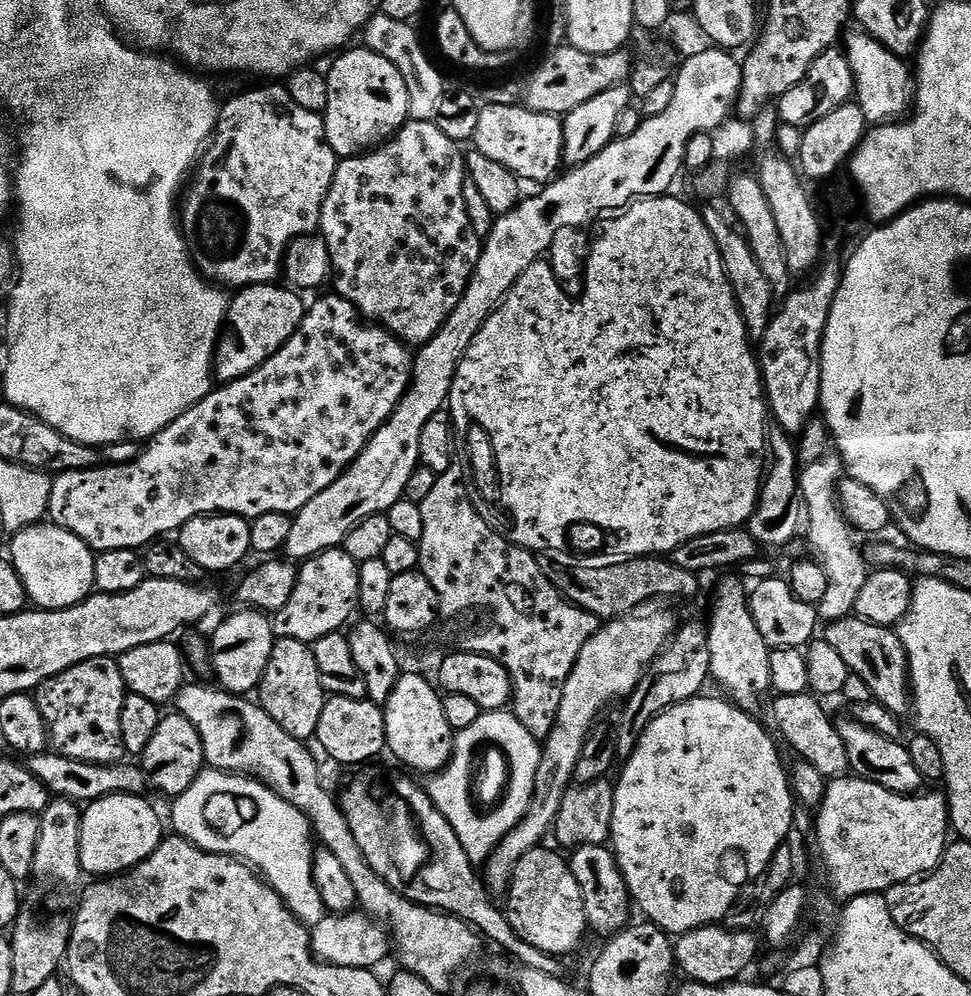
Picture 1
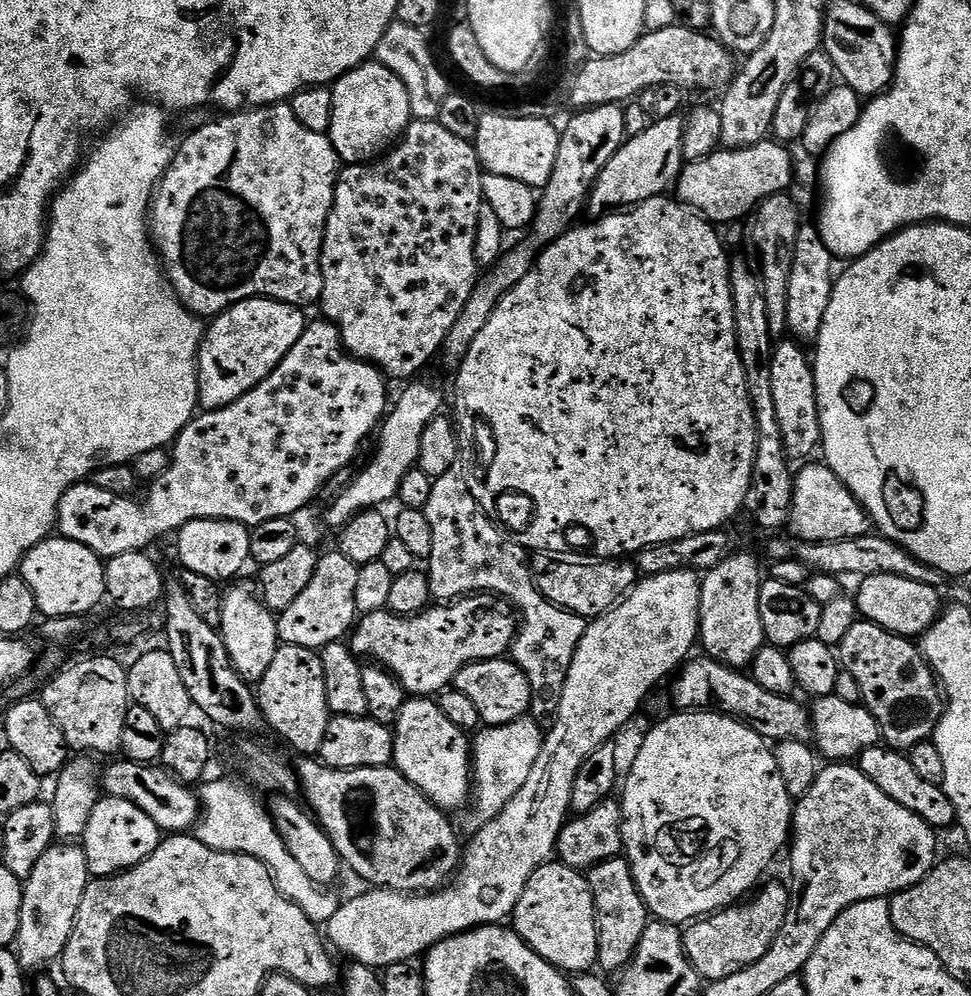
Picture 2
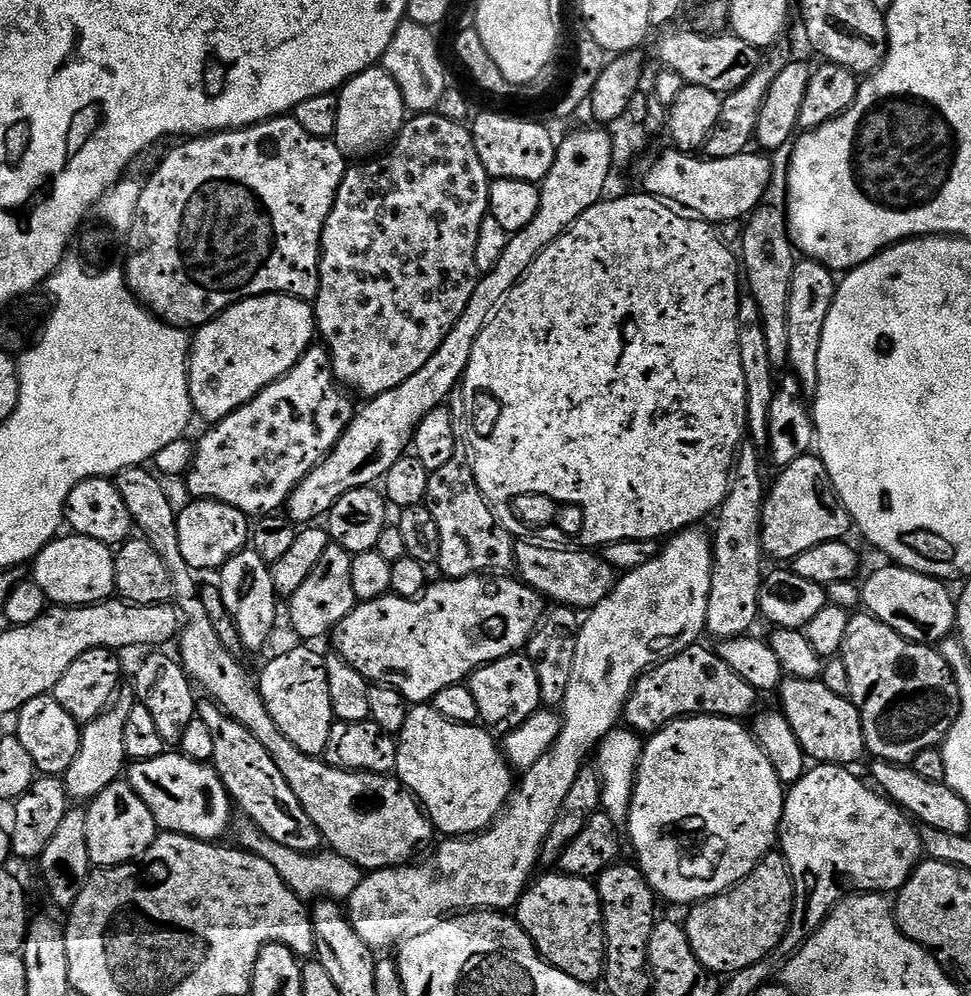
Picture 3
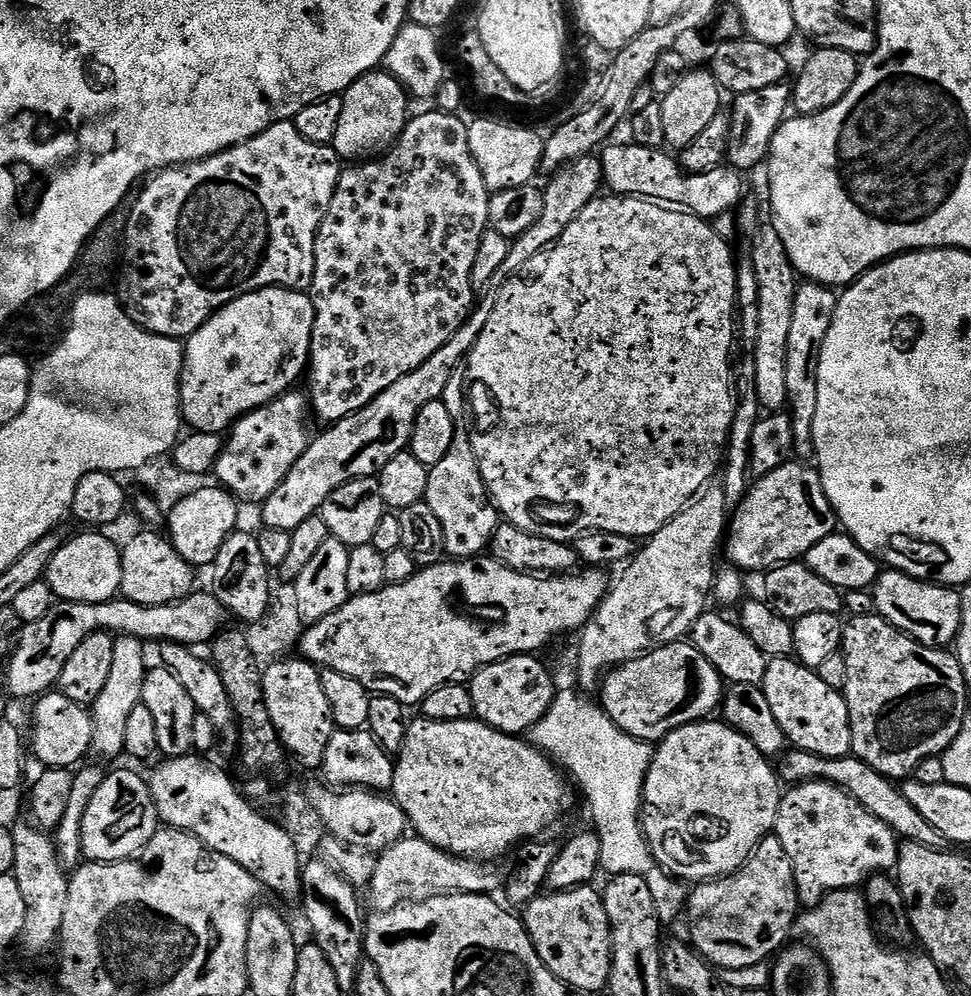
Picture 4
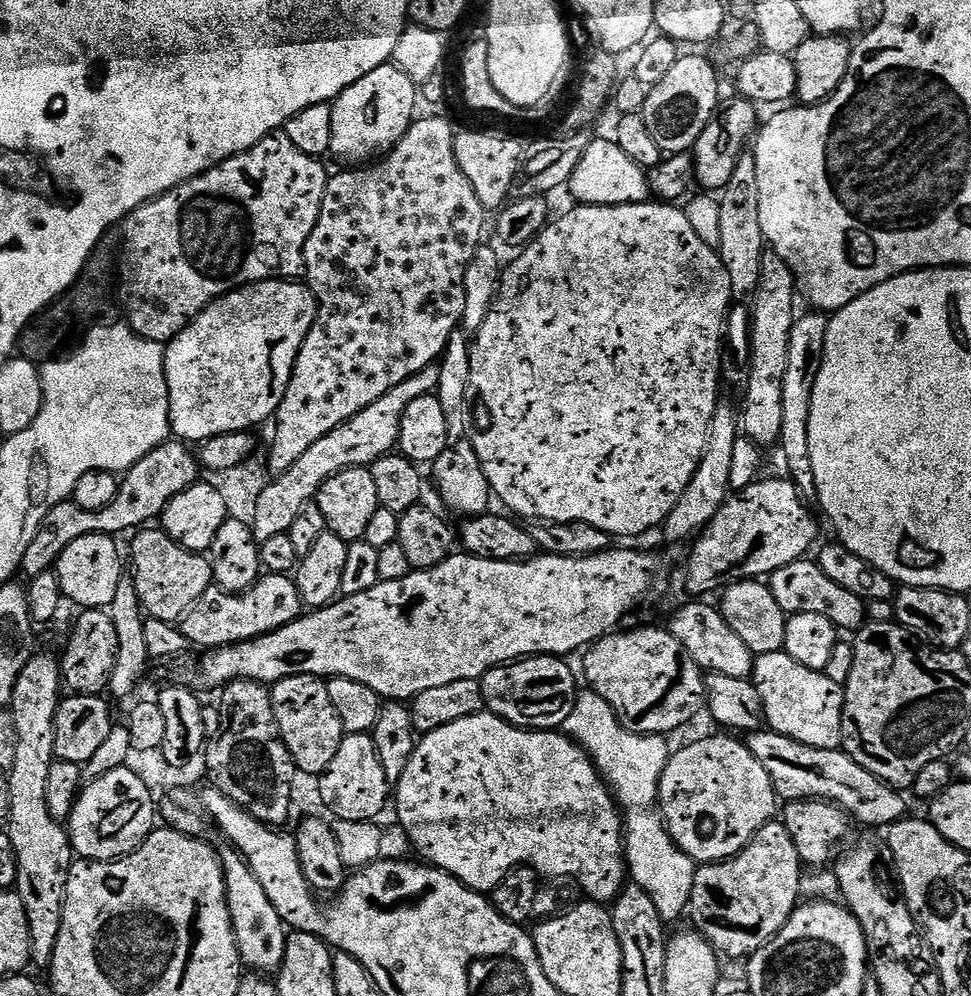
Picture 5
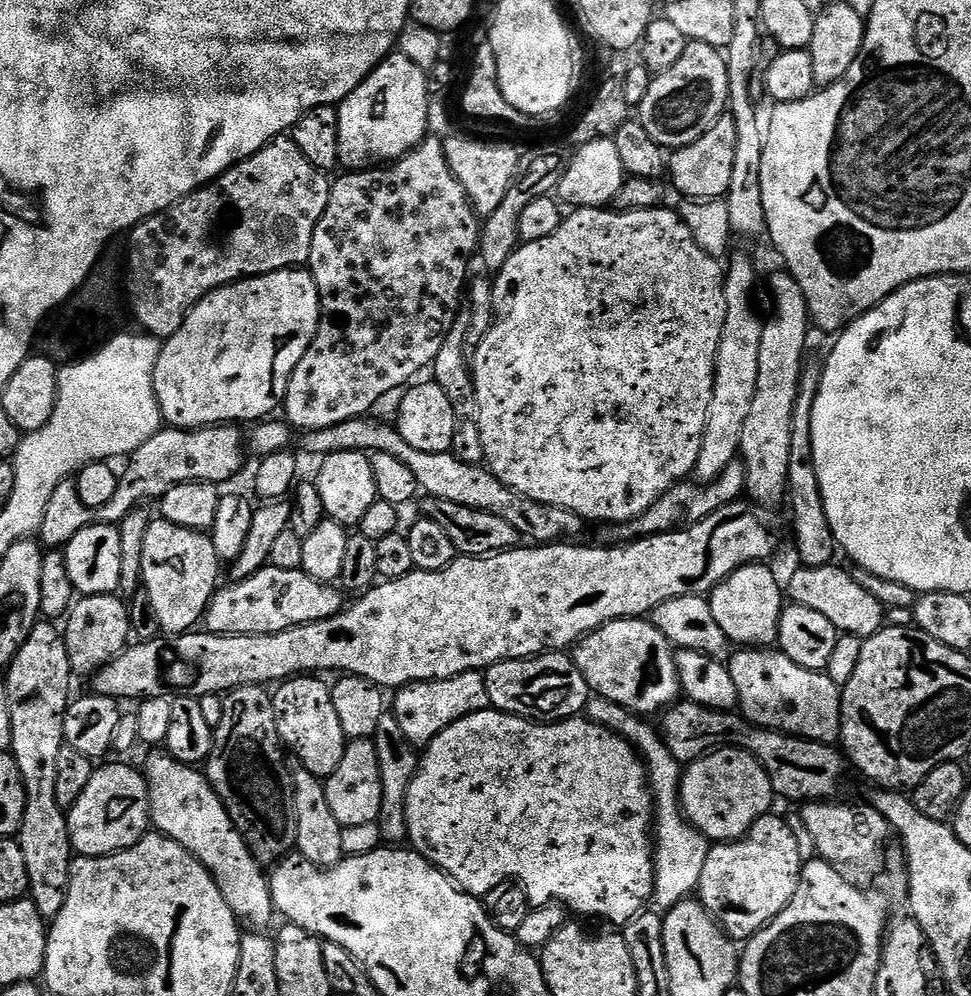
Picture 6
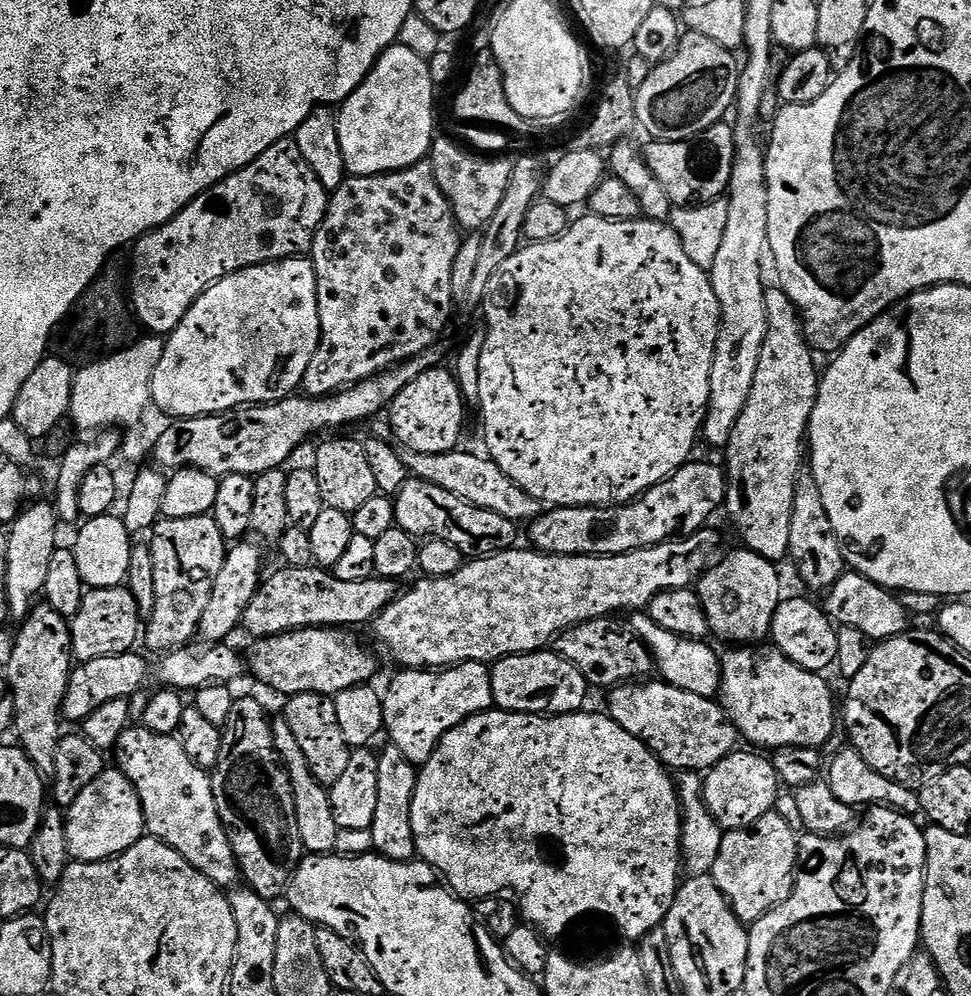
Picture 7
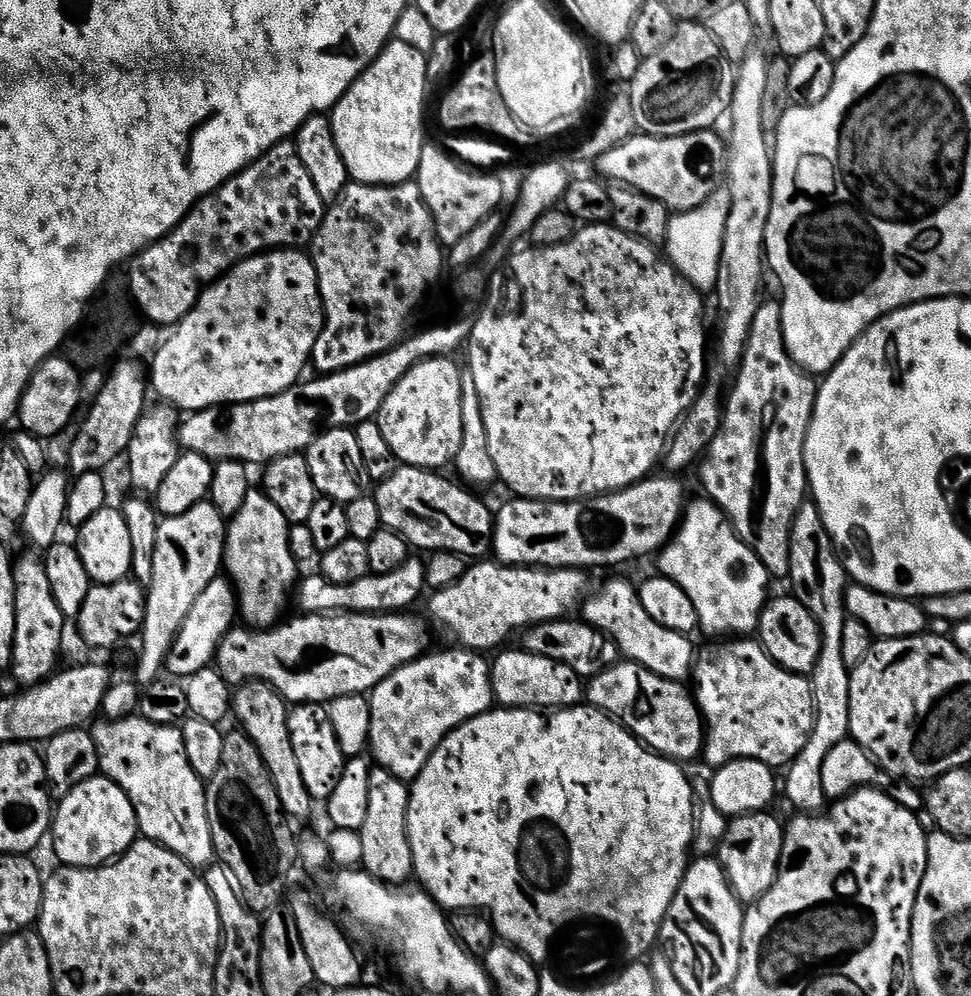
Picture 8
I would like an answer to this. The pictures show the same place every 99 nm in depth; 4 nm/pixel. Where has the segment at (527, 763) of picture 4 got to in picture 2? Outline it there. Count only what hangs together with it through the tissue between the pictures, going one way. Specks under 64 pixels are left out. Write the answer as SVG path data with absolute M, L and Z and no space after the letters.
M432 698L405 699L394 725L396 754L394 767L409 780L421 794L445 813L453 814L474 792L472 754L469 737L442 710Z

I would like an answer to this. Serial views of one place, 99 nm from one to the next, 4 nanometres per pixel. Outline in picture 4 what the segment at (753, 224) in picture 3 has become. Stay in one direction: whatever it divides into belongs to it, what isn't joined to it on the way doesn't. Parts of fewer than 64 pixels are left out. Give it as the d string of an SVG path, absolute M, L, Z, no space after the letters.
M770 226L761 227L756 238L752 246L750 263L754 268L754 274L757 275L757 282L760 284L757 292L758 307L754 312L760 319L760 325L756 328L756 344L754 343L758 398L761 409L780 410L788 402L786 342L790 342L790 322L794 314L798 273L786 254L786 246L782 246L782 238L778 238L778 230Z

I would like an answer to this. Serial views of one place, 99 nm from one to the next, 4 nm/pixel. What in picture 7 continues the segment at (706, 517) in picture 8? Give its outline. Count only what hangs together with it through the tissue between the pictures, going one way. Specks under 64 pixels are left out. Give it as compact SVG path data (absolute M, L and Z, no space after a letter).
M747 550L732 552L724 561L713 563L708 571L696 581L694 590L700 596L704 613L708 619L711 635L720 640L729 640L732 646L756 646L769 639L774 622L776 607L780 604L780 576L776 573L777 565L771 560Z

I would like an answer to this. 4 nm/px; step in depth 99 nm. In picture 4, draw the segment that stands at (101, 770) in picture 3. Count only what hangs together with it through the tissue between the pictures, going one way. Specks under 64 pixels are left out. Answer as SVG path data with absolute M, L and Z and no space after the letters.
M116 636L114 658L110 665L110 674L106 677L106 686L102 686L102 694L90 706L92 714L92 747L91 755L101 756L104 760L112 760L115 756L125 755L126 721L134 706L142 702L142 686L144 675L149 670L149 665L144 664L145 641L133 636Z

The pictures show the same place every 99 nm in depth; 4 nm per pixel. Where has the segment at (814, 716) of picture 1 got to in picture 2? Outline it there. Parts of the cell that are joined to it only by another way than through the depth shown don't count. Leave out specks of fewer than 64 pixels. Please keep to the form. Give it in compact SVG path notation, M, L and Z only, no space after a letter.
M689 659L671 681L672 700L677 704L677 709L720 712L723 716L730 716L739 720L741 724L747 724L762 739L769 742L797 740L808 744L813 739L812 713L807 707L803 708L798 701L792 700L791 695L774 694L758 686L758 682L753 680L751 675L721 661L701 659Z

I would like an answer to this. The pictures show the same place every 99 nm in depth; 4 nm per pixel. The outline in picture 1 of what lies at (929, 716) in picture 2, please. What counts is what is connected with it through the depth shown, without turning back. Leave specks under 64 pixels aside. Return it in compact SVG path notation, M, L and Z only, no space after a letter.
M849 618L840 621L838 624L828 624L825 629L825 632L824 629L822 632L822 639L830 642L830 646L834 646L834 650L838 650L839 656L846 661L846 666L851 675L862 678L862 682L866 682L866 686L870 686L870 694L873 701L883 706L886 710L890 710L898 717L907 717L906 714L908 712L909 715L914 701L910 691L908 655L902 646L899 635L892 628L883 628L859 618Z

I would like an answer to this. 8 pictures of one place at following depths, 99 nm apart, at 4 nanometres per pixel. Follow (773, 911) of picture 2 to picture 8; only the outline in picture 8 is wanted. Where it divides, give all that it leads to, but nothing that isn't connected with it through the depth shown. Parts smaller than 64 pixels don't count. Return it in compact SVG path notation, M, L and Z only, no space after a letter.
M771 811L748 812L744 816L734 816L728 821L728 829L722 838L718 849L718 859L724 868L726 878L730 882L730 886L736 892L736 897L741 902L751 902L762 898L762 894L766 894L766 890L770 890L770 886L774 886L774 882L780 873L780 859L782 858L782 850L784 849L784 830L785 825L780 824L780 820L776 816L771 816Z

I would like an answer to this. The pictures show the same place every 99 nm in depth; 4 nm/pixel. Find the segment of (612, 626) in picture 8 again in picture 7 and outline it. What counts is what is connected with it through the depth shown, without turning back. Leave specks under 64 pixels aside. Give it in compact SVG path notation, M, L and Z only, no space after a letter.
M633 611L631 616L630 627L637 638L648 647L659 679L666 684L678 686L678 690L686 690L690 694L715 697L719 693L721 657L718 652L716 656L715 650L708 645L708 642L670 634L670 630L662 630L662 626L658 626L658 622L654 622L643 611Z

